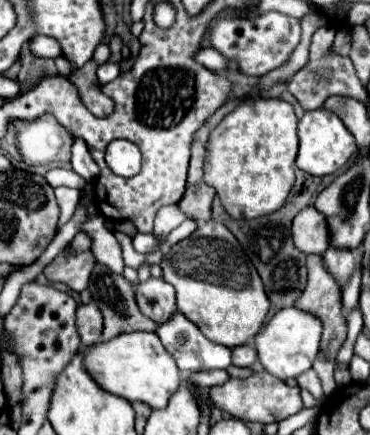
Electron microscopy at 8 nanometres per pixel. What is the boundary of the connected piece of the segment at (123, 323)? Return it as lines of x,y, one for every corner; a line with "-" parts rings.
103,264
95,266
95,272
91,274
89,280
89,290
93,294
93,302
99,306
103,318
105,318
105,330
103,330
103,340
111,340
115,336
127,334
127,332
139,332
139,330
155,330
159,324
149,320
147,316
141,314
141,310
137,308
135,302
135,292
133,292
133,284
127,282
123,276
113,274
109,268
105,268

